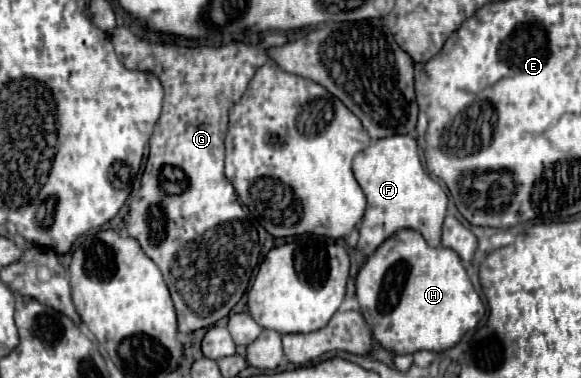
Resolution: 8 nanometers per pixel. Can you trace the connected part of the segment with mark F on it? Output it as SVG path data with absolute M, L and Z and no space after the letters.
M397 134L377 140L353 158L353 174L367 198L367 208L359 230L361 238L357 244L357 250L363 252L363 256L371 254L379 244L383 244L401 228L417 230L423 234L429 246L439 246L441 226L447 210L447 194L423 170L417 142L411 136Z

